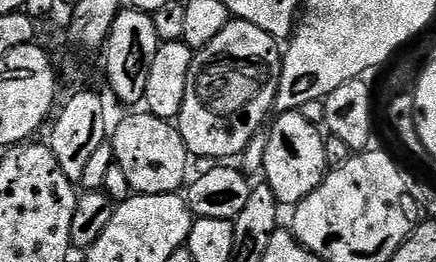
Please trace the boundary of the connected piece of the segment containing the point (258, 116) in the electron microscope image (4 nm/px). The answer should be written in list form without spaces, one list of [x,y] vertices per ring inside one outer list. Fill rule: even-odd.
[[[235,18],[227,22],[225,28],[221,30],[213,38],[213,40],[203,50],[196,53],[193,64],[191,65],[191,75],[189,76],[189,84],[187,85],[187,92],[185,94],[185,104],[181,108],[179,117],[177,119],[177,129],[183,138],[183,142],[187,145],[188,151],[192,155],[195,154],[199,158],[215,158],[211,160],[231,160],[231,157],[242,155],[243,151],[248,146],[256,141],[255,133],[263,126],[263,121],[267,118],[267,113],[272,113],[275,104],[275,97],[279,91],[279,81],[281,80],[281,72],[283,71],[283,54],[281,53],[280,43],[273,36],[269,36],[269,32],[265,32],[261,28],[257,28],[257,24],[249,24],[245,20]]]

